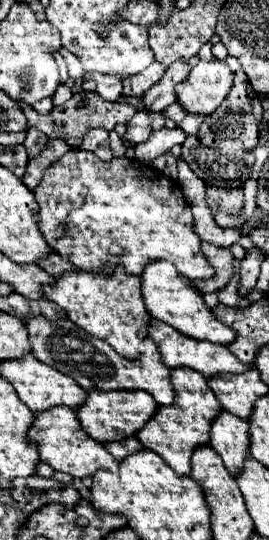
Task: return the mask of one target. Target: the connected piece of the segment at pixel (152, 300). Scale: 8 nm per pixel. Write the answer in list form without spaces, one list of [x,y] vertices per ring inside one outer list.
[[[149,261],[141,273],[141,295],[145,301],[145,307],[151,317],[165,321],[173,325],[179,333],[201,339],[201,341],[211,341],[217,345],[229,345],[235,339],[235,331],[227,325],[223,325],[213,311],[203,303],[203,297],[197,289],[193,289],[193,283],[179,275],[179,271],[169,263],[169,261]]]

